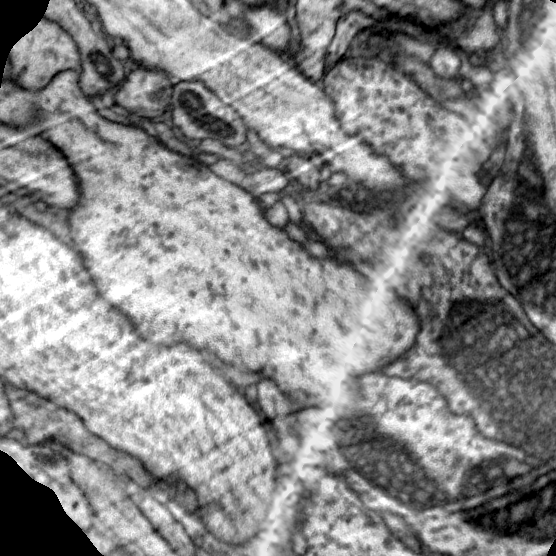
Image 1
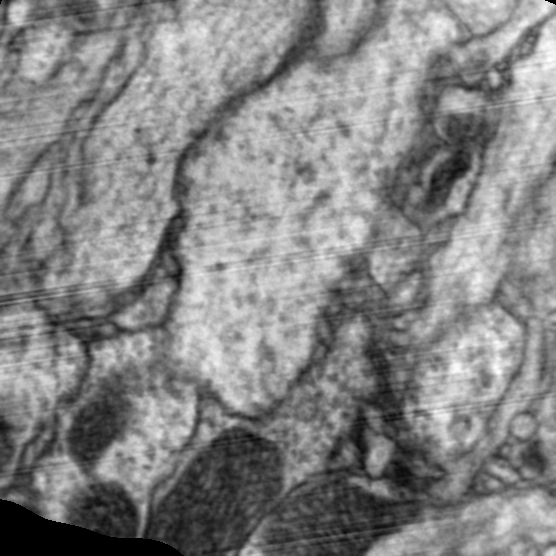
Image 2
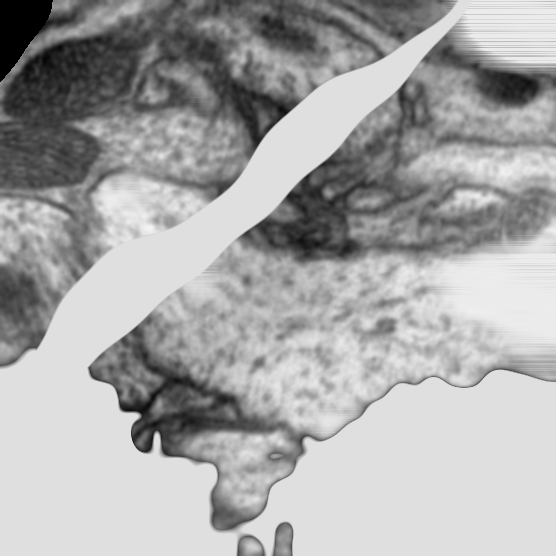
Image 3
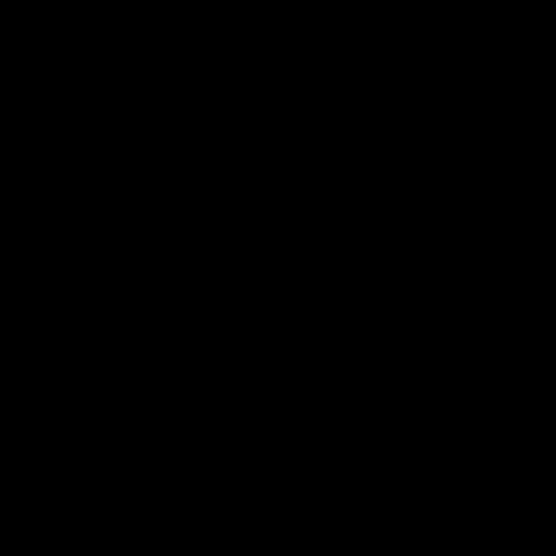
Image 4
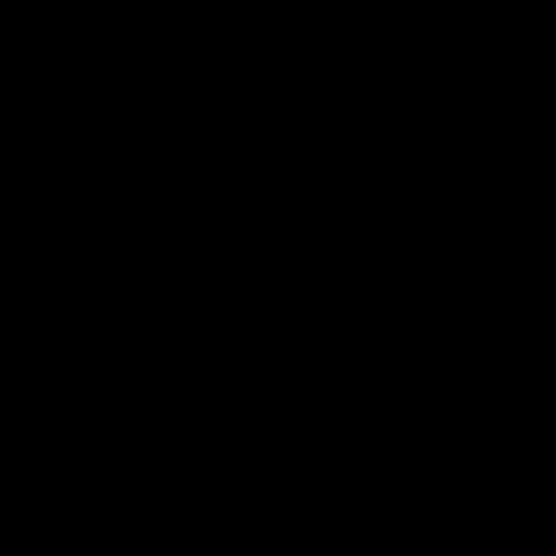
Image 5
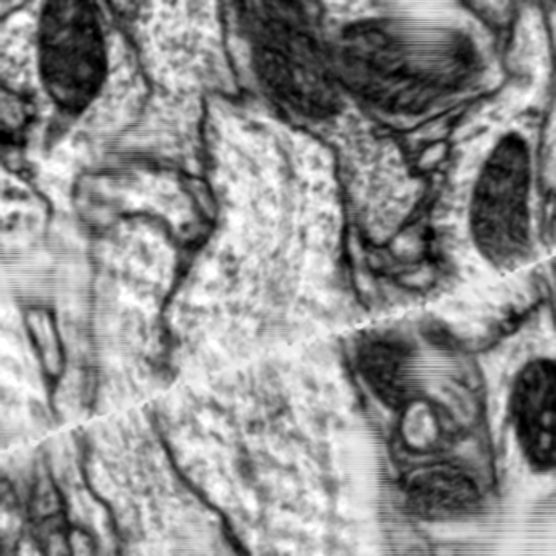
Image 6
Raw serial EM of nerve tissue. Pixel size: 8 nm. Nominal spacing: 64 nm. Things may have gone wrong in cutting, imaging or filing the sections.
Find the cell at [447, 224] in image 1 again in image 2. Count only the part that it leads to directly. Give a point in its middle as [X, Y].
[348, 452]

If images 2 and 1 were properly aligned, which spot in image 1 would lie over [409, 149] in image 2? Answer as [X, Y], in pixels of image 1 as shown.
[170, 140]

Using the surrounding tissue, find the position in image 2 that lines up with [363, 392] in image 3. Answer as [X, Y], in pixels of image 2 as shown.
[237, 152]

